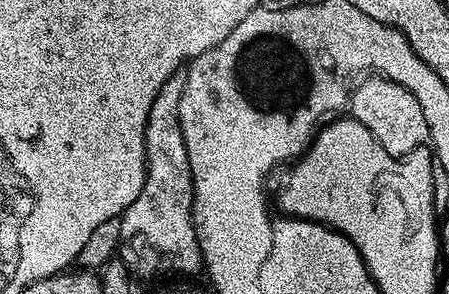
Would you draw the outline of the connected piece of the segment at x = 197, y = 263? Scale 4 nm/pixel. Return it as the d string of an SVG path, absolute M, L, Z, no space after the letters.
M185 73L173 74L156 92L146 121L146 175L140 196L128 204L118 223L117 257L138 278L161 274L194 274L203 269L200 244L194 227L194 177L180 128L180 100L184 96Z

